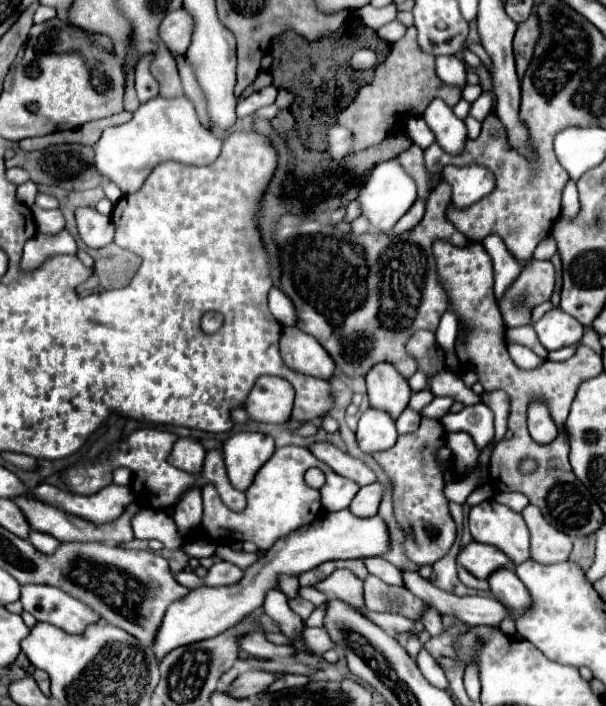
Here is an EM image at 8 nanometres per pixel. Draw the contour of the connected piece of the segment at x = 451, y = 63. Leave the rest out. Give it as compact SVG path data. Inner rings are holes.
M437 57L435 59L435 69L439 73L439 79L449 83L449 85L465 85L465 65L457 57Z

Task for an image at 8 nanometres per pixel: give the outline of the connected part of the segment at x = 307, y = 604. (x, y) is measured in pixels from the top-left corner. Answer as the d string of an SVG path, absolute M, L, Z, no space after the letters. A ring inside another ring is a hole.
M297 597L297 599L291 599L289 601L289 607L305 621L309 615L311 615L311 611L315 609L315 605L311 605L311 601L307 601L307 599L303 599L303 597Z

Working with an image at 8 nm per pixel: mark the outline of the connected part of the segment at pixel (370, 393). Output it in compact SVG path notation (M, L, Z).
M379 363L367 373L367 397L373 409L383 409L397 419L409 403L411 389L407 381L389 363Z

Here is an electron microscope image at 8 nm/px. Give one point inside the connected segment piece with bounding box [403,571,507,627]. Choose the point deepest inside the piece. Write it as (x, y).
(475, 610)

